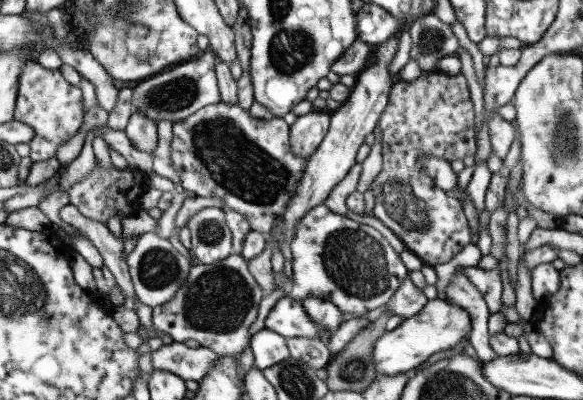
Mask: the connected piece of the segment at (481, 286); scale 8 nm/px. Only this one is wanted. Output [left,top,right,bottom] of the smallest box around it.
[460,262,502,315]

